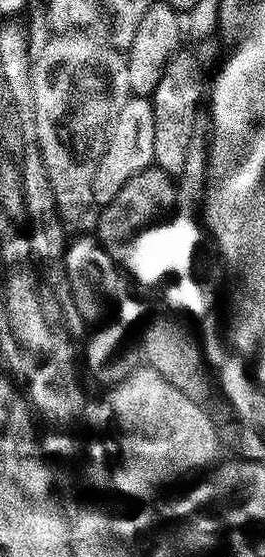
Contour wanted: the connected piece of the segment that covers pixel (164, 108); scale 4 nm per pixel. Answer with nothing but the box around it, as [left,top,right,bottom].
[151,51,207,179]

